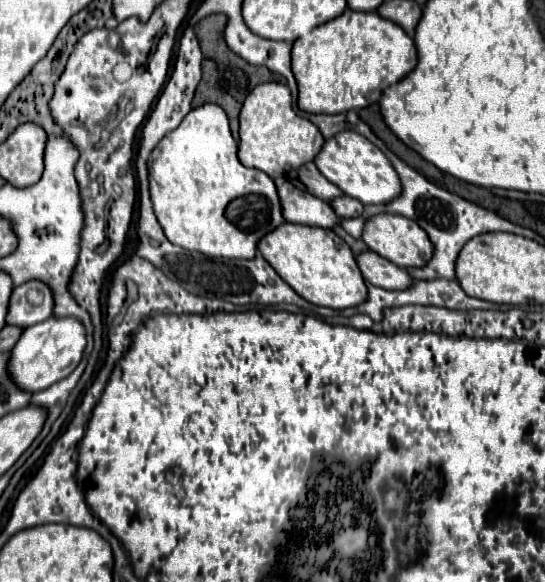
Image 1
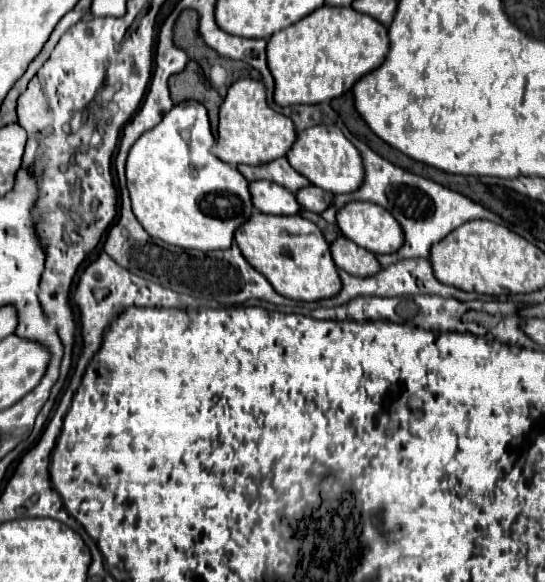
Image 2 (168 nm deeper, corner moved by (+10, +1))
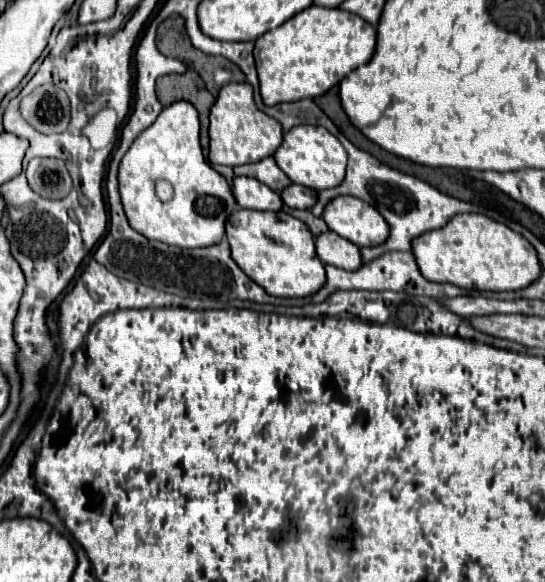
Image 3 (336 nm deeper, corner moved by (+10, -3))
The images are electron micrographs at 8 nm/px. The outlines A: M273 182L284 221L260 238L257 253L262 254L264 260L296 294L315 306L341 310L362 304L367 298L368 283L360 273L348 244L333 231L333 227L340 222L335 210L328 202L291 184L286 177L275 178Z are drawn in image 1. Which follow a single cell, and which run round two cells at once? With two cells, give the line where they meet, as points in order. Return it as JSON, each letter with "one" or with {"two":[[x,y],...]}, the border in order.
{"A":{"two":[[284,220],[308,225],[332,229]]}}

